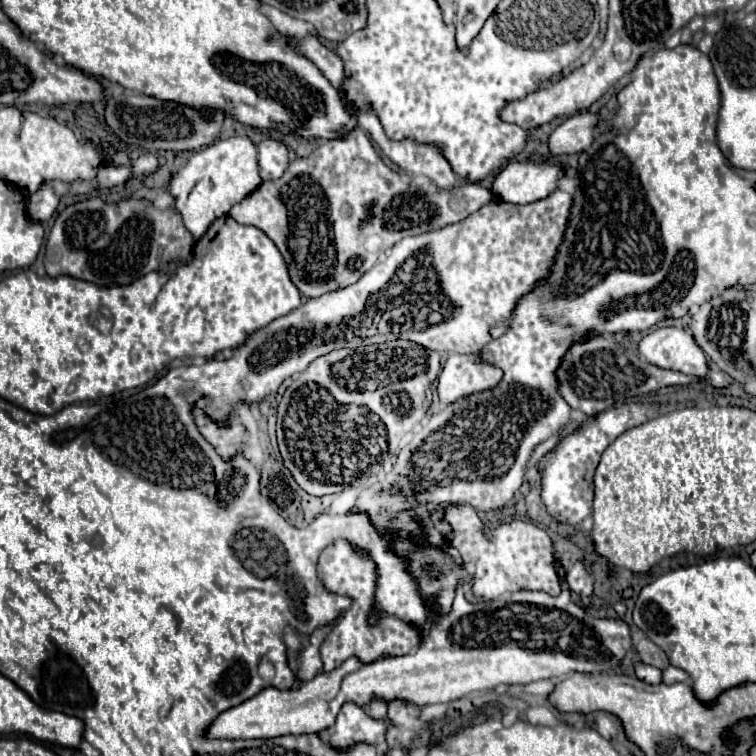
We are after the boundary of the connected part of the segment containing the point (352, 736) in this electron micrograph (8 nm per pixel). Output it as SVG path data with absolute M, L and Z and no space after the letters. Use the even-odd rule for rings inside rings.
M344 704L336 716L336 724L320 732L320 738L334 748L348 748L356 742L380 744L384 742L386 728L386 720L372 720L362 708L356 708L356 704Z

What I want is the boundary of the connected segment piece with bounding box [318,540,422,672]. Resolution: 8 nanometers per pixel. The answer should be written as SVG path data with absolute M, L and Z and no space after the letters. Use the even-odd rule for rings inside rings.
M336 540L330 546L326 546L320 554L318 578L322 580L326 590L340 594L340 596L348 596L352 600L352 606L332 626L332 630L328 632L328 636L324 638L324 642L320 646L320 656L322 656L326 672L334 670L350 656L358 656L364 662L372 662L380 656L408 654L418 648L418 644L422 640L420 628L414 624L406 624L404 620L400 620L388 612L382 612L376 606L374 592L376 592L376 584L378 584L378 570L376 570L374 560L370 558L370 554L362 552L348 540ZM370 616L376 616L376 624L368 624Z

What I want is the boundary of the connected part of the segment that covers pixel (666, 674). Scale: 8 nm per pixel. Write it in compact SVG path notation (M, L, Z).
M668 666L664 672L662 672L662 682L664 684L676 684L676 682L690 682L688 674L680 668L674 668L674 666Z

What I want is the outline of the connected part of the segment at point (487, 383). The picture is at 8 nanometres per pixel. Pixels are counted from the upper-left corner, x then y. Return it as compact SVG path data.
M476 354L470 356L448 356L440 376L438 376L438 396L440 402L448 404L458 400L460 396L468 396L470 392L478 392L484 388L494 388L500 382L500 368L492 368L488 364L478 364Z

